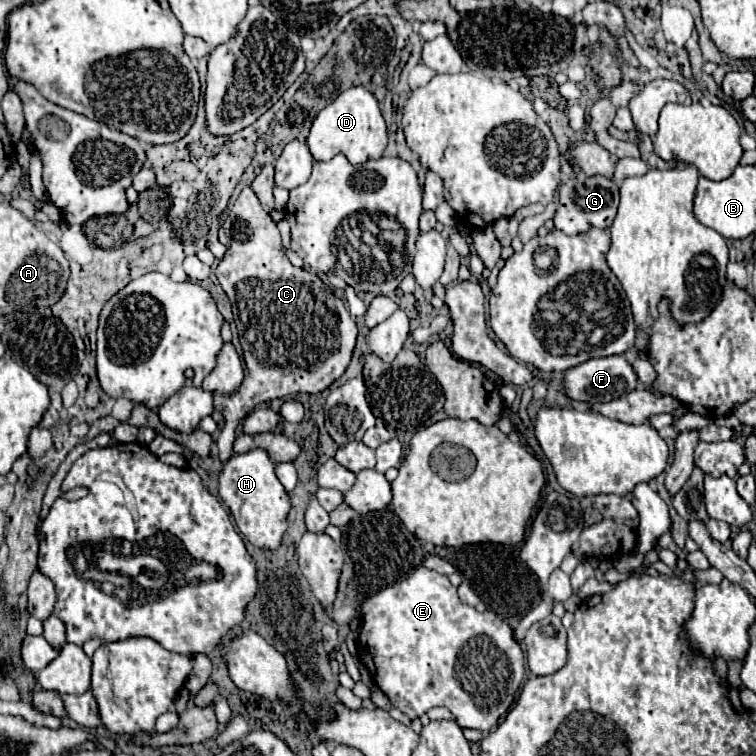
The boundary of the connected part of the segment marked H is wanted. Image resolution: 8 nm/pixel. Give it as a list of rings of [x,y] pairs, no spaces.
[[[252,449],[246,453],[232,453],[224,463],[218,477],[218,493],[226,507],[230,509],[240,533],[254,545],[262,549],[278,549],[282,535],[286,531],[286,515],[290,511],[290,499],[280,481],[274,475],[274,463],[262,449]]]

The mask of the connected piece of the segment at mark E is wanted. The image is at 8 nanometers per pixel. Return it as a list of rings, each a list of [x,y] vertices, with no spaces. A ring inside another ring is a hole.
[[[418,567],[406,579],[378,591],[362,603],[362,629],[358,637],[360,661],[368,667],[374,683],[386,693],[390,703],[406,717],[416,719],[432,707],[446,707],[452,711],[460,727],[492,731],[500,719],[506,717],[518,685],[524,679],[524,653],[514,639],[512,629],[492,611],[480,613],[460,601],[456,587],[448,577]]]

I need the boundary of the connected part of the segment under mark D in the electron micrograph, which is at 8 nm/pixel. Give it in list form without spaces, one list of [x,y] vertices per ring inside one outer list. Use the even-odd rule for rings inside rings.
[[[364,87],[346,89],[318,113],[306,143],[316,161],[330,161],[338,153],[344,153],[354,165],[380,159],[388,143],[388,133],[376,97]]]

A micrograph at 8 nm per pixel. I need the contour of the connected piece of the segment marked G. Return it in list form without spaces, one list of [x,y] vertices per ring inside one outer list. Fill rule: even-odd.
[[[594,175],[586,179],[568,179],[558,189],[558,209],[554,215],[554,227],[566,235],[576,235],[588,231],[590,227],[610,227],[616,217],[618,207],[618,185],[604,175]]]

